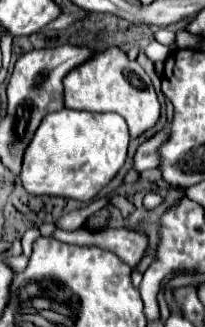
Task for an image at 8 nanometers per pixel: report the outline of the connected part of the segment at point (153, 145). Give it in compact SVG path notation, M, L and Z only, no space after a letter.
M157 132L153 138L149 138L147 142L143 142L135 156L133 156L133 170L137 172L143 172L143 170L149 170L149 168L157 168L157 146L161 144L161 140L165 140L165 132Z

